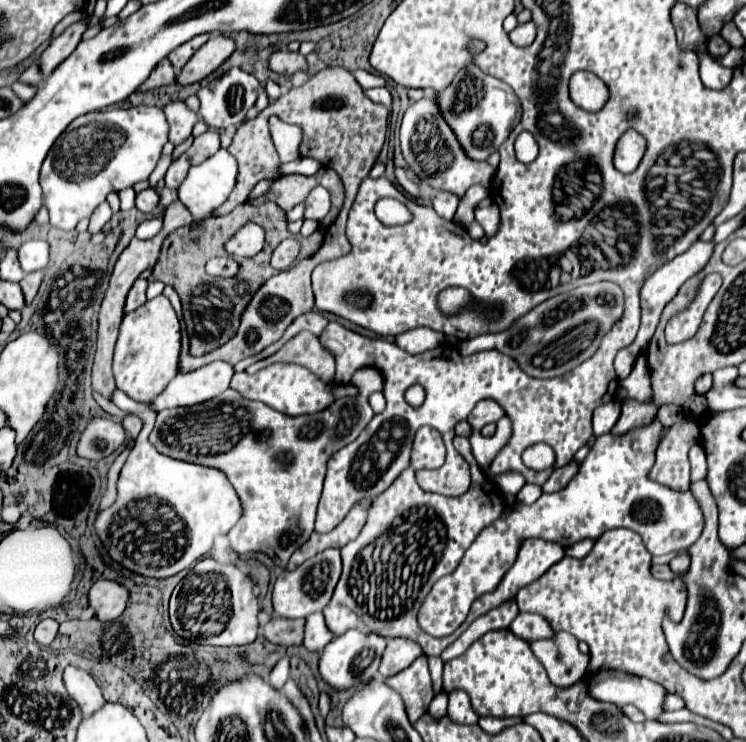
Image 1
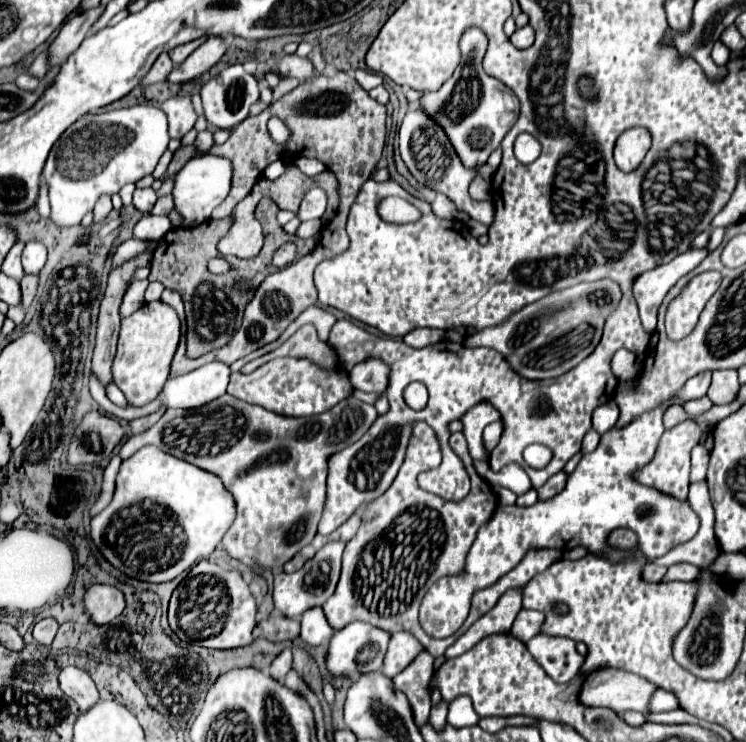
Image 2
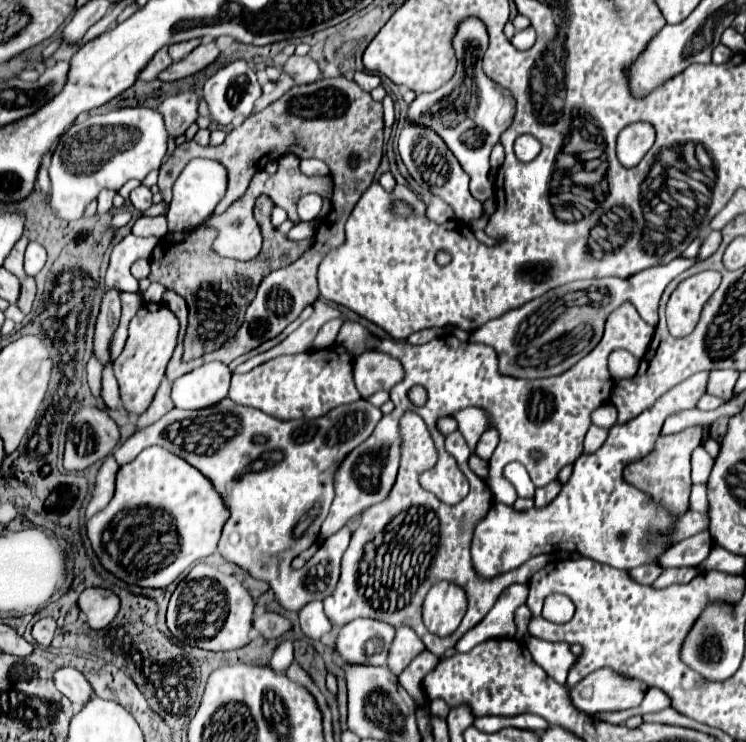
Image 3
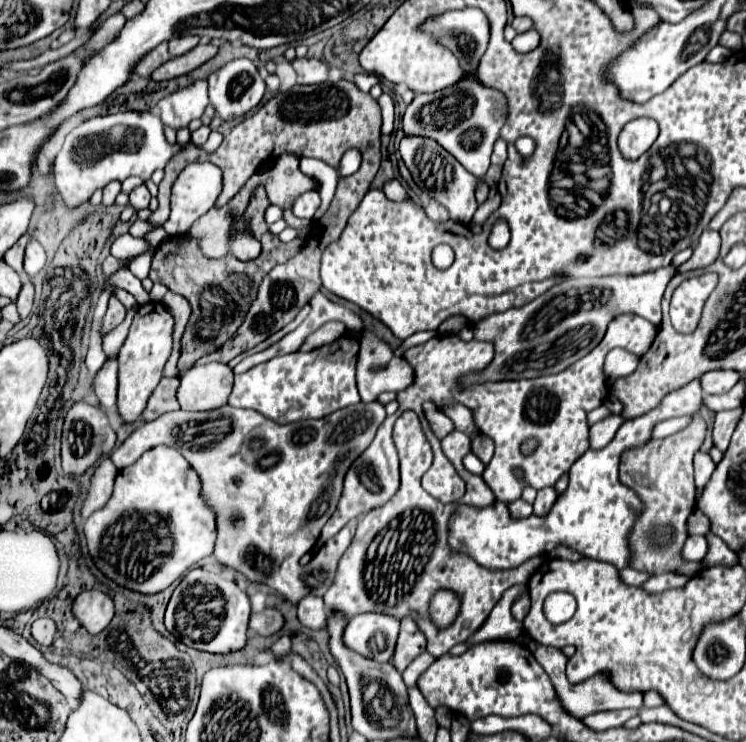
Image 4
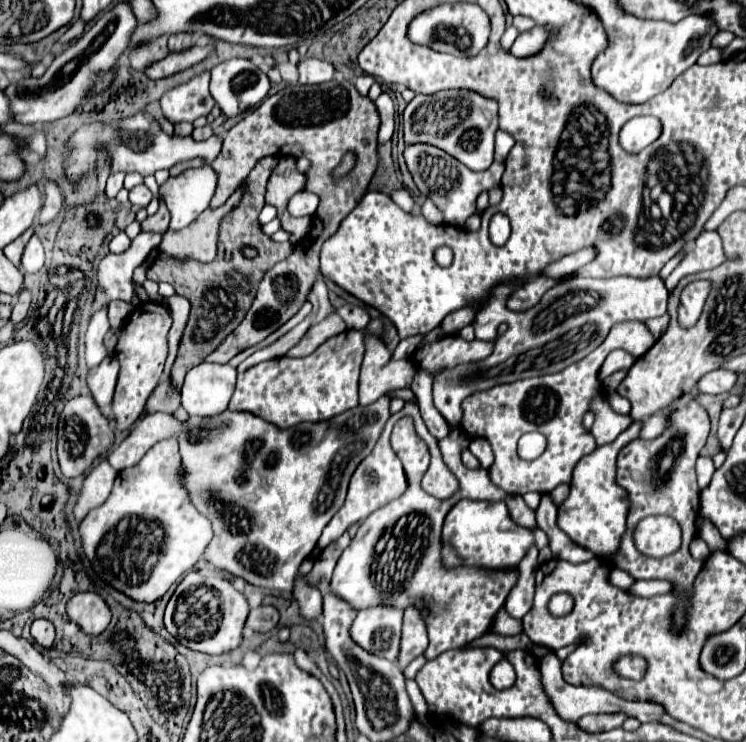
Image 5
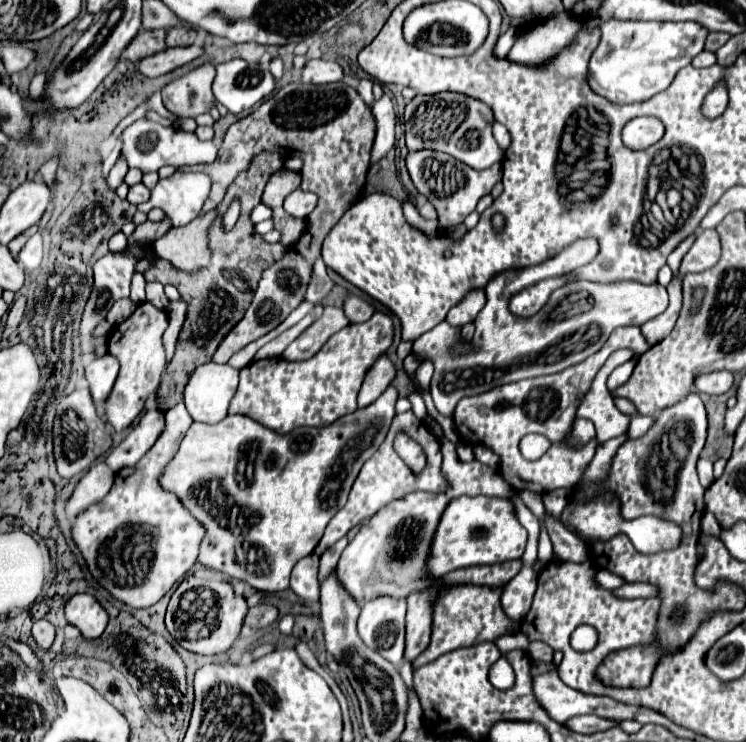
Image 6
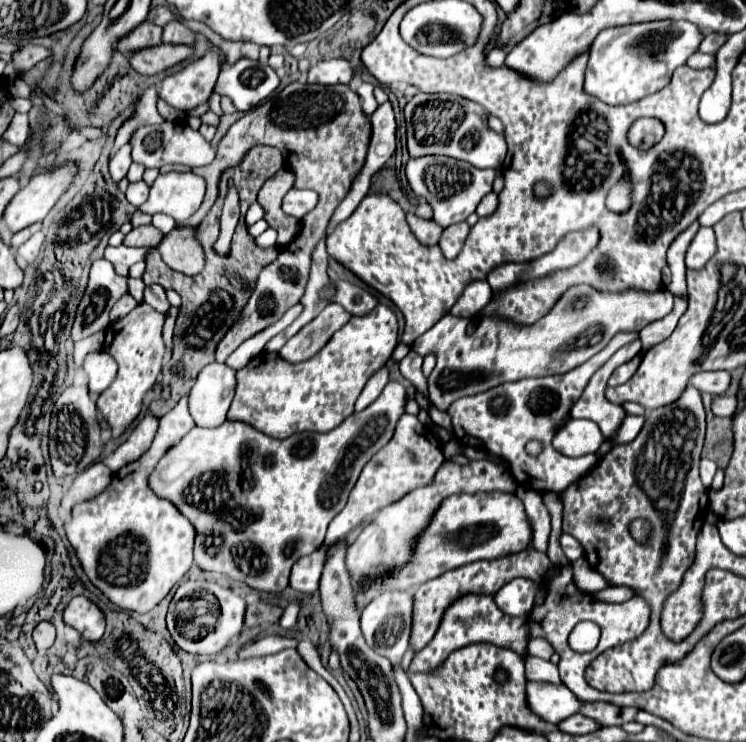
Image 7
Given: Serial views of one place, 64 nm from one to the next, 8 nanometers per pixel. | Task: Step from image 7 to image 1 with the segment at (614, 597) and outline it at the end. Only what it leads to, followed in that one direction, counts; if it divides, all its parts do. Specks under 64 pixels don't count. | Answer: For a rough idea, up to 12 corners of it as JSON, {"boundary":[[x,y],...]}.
{"boundary":[[678,554],[670,560],[674,572],[688,570],[690,554]]}

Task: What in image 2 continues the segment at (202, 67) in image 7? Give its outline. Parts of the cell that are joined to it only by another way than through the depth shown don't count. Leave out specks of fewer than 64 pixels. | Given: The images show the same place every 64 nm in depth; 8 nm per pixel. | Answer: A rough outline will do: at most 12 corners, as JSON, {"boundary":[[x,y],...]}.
{"boundary":[[174,96],[160,106],[170,138],[184,138],[196,122],[190,96]]}

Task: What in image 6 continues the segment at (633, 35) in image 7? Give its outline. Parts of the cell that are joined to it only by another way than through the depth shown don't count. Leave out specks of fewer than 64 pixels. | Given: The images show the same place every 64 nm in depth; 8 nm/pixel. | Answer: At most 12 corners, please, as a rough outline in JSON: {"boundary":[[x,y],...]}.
{"boundary":[[610,18],[588,84],[644,102],[704,50],[698,22]]}

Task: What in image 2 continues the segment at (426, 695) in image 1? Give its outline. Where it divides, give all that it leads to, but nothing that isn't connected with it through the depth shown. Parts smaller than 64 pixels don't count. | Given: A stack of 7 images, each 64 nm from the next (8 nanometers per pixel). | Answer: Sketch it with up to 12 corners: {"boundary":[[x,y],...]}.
{"boundary":[[420,652],[392,678],[408,696],[414,722],[428,722],[434,659]]}

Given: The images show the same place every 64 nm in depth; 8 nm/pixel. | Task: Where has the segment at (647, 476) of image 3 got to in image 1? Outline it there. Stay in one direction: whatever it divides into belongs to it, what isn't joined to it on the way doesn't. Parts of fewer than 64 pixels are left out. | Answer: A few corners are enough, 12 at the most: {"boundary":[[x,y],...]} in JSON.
{"boundary":[[692,416],[658,444],[652,480],[688,490],[688,450],[698,442]]}

